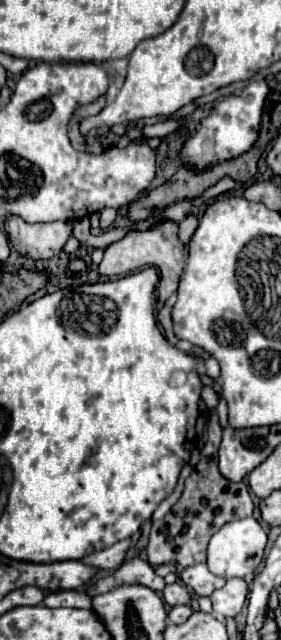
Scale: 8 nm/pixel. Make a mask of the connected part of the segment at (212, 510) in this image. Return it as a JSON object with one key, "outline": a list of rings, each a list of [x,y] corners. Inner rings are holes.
{"outline":[[[213,413],[209,417],[209,433],[207,433],[207,443],[201,451],[201,461],[185,481],[185,491],[181,499],[173,505],[173,509],[163,519],[153,521],[149,545],[145,549],[147,559],[153,567],[163,563],[175,563],[183,569],[199,561],[205,561],[209,539],[211,535],[215,535],[215,531],[219,531],[219,527],[223,527],[229,521],[245,519],[253,515],[255,505],[247,485],[243,481],[233,483],[219,473],[219,467],[217,467],[219,443],[221,443],[221,425],[217,419],[217,413]]]}

